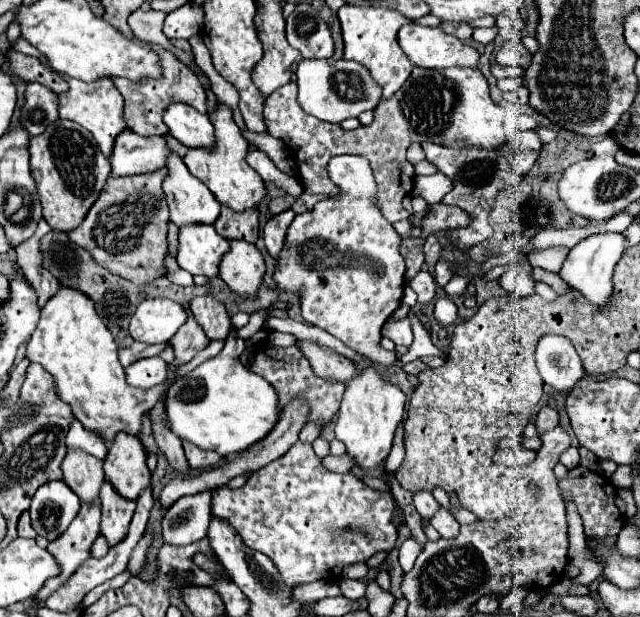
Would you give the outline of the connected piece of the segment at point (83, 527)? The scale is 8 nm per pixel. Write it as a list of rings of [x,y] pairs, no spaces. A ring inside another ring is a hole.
[[[100,500],[82,502],[82,508],[78,516],[74,518],[74,524],[64,532],[62,538],[48,544],[50,554],[58,560],[62,568],[62,576],[56,576],[54,580],[48,580],[42,592],[38,592],[38,598],[44,600],[44,596],[50,596],[54,588],[60,588],[66,576],[82,564],[82,560],[90,558],[90,546],[100,536]]]

